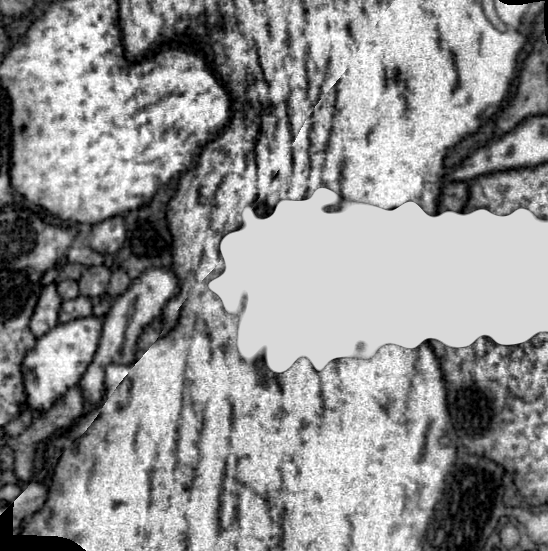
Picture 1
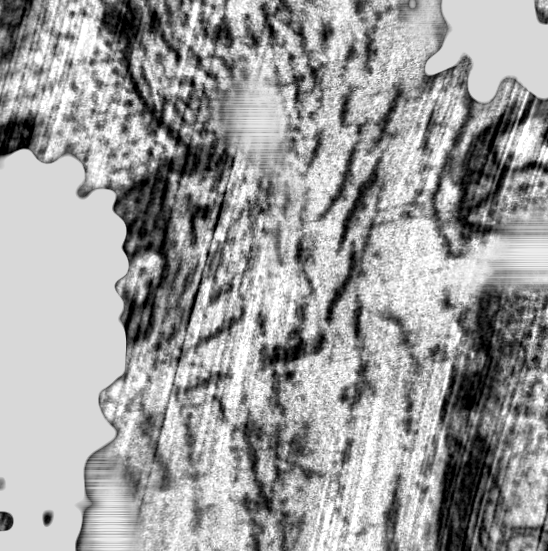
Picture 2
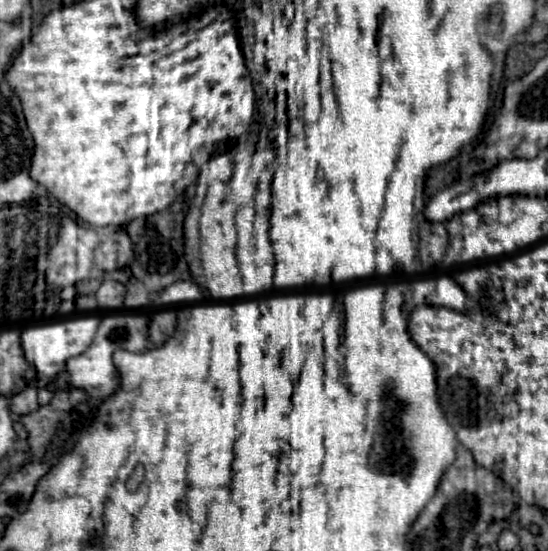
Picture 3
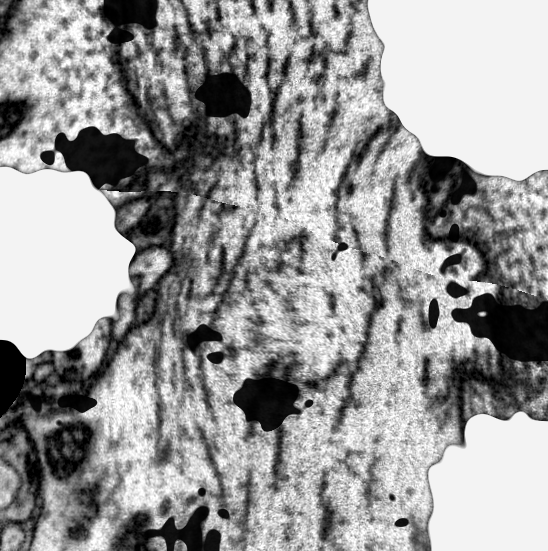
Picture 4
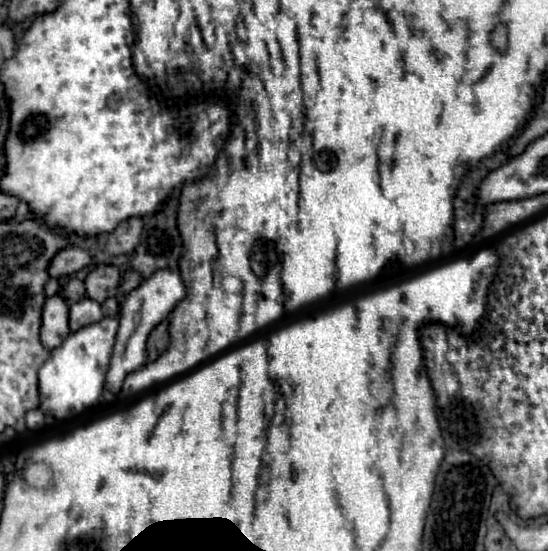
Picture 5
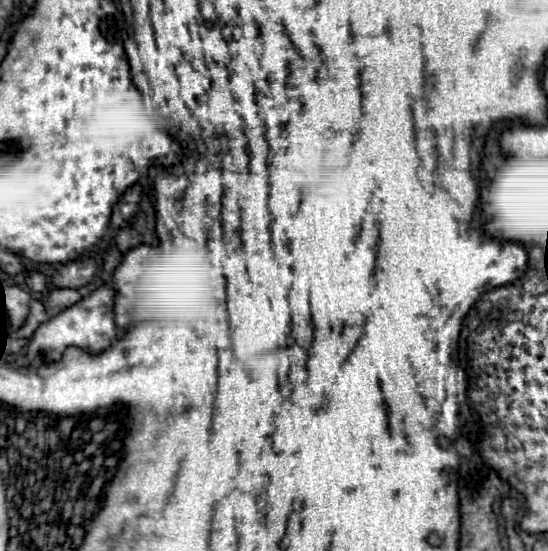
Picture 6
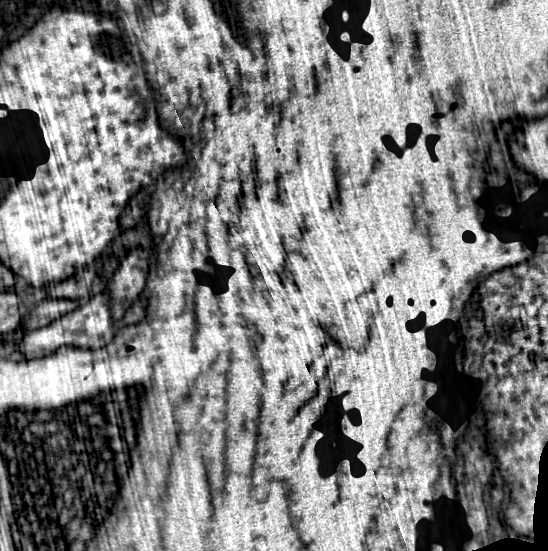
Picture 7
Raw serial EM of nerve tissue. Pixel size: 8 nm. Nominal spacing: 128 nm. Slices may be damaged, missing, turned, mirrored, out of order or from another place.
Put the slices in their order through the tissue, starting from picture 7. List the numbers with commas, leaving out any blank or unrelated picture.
7, 6, 2, 4, 5, 1, 3

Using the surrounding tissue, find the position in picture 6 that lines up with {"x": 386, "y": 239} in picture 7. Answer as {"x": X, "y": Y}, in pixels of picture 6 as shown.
{"x": 389, "y": 237}

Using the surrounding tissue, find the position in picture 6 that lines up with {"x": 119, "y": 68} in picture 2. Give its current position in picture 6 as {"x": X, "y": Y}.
{"x": 115, "y": 72}

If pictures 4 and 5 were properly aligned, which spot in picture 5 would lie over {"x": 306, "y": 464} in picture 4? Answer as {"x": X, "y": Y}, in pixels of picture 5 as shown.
{"x": 272, "y": 452}

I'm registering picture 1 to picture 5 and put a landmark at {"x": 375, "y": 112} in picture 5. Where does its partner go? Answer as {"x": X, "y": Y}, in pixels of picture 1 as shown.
{"x": 379, "y": 87}

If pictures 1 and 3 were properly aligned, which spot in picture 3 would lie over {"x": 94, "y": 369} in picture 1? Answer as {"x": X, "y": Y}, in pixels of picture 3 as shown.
{"x": 94, "y": 345}

